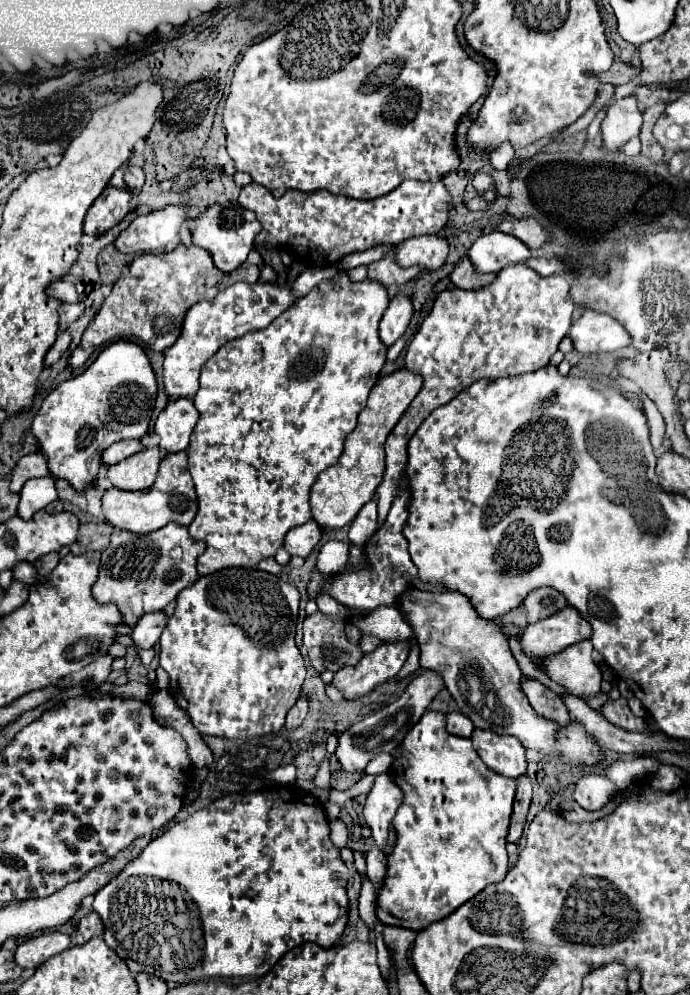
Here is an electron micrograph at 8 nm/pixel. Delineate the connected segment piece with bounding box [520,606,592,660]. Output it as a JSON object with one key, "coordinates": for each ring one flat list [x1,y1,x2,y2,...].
{"coordinates":[[572,606,556,612,554,616,528,624,522,632,522,650,526,656,538,660,542,656,556,654,570,644,590,638,592,626]]}

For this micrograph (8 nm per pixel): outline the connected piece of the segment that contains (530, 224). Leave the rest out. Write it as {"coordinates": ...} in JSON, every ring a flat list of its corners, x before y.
{"coordinates":[[526,218,526,220,504,220,498,226,498,230,520,238,528,248,540,248,550,240,550,232,546,232,546,230,544,230,544,240,542,240,540,224,536,220,530,220,530,218]]}

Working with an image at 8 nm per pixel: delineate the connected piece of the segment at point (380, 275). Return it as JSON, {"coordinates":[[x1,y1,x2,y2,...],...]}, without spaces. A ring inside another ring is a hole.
{"coordinates":[[384,256,378,262,368,264,368,278,370,280,378,280,384,286,404,286,406,282,414,280,418,276,420,268,402,268,394,256]]}

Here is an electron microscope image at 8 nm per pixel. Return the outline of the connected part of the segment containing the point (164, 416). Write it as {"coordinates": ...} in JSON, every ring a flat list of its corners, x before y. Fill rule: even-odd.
{"coordinates":[[178,398,168,402,160,412,154,432,160,436,160,446,168,452,180,452,188,448,190,434,198,422,198,410,192,400]]}

